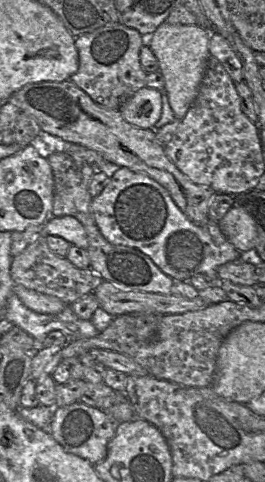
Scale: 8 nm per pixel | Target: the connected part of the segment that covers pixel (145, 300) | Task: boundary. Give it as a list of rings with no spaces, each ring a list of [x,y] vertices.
[[[103,280],[93,293],[99,307],[113,317],[127,313],[181,314],[198,311],[210,305],[198,296],[188,299],[160,293],[125,291],[106,280]]]

